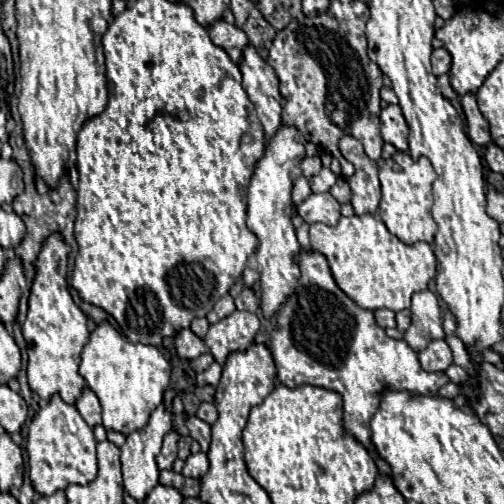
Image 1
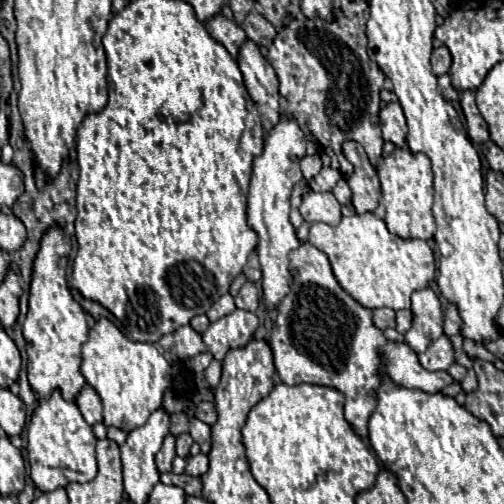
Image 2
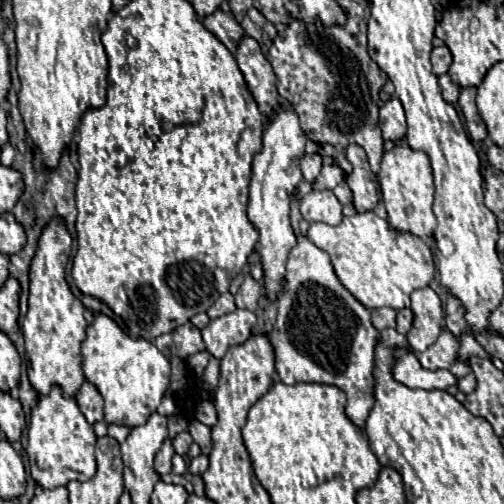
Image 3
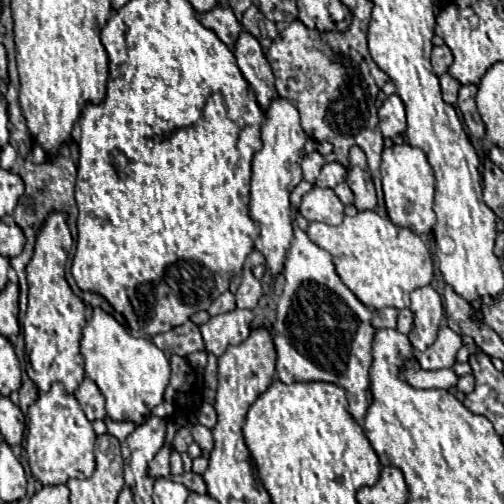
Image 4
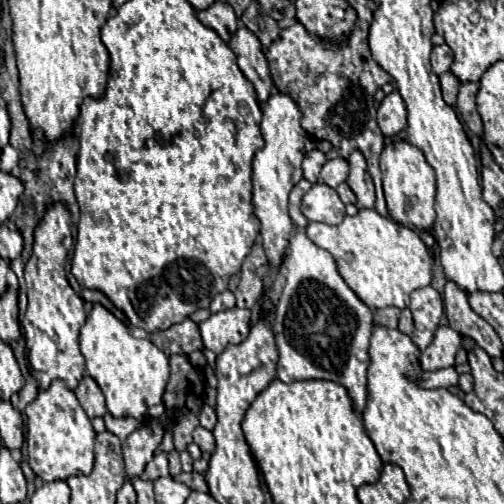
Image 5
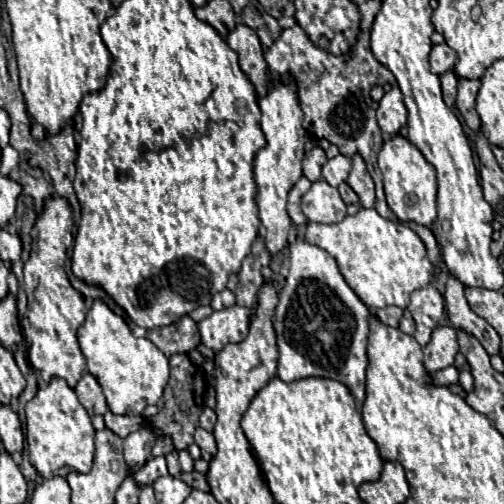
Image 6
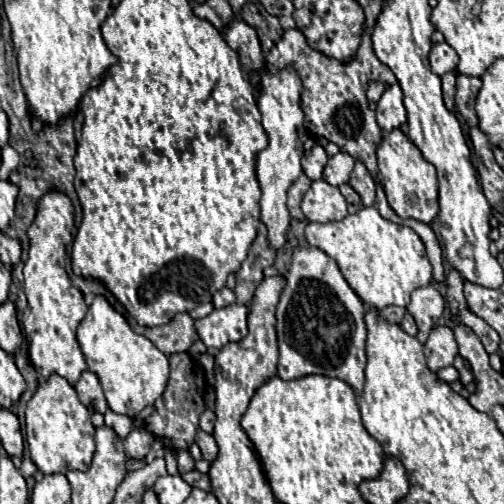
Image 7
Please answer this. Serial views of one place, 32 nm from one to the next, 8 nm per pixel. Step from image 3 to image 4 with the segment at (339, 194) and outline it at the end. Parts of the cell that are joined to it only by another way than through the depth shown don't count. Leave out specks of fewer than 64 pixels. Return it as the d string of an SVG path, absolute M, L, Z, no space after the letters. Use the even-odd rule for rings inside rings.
M340 182L340 184L334 188L334 192L336 192L336 196L340 198L342 204L352 204L352 202L354 202L354 194L352 194L352 190L348 188L346 182Z

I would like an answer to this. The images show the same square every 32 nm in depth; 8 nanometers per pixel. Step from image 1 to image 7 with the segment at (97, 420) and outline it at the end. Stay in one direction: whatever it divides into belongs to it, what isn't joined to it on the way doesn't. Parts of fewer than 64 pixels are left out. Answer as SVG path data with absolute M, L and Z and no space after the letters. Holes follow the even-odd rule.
M84 370L80 380L76 382L76 392L78 392L78 398L80 402L90 410L90 412L100 412L104 414L108 410L108 404L106 404L106 398L104 398L104 392L102 392L102 386L96 378L96 374L92 374L90 370Z

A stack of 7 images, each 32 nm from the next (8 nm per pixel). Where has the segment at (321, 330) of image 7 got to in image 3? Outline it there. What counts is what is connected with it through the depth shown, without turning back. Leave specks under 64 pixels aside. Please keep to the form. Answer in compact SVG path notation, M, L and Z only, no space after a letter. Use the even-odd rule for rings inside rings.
M292 198L290 204L290 219L295 235L298 236L298 244L290 250L288 256L288 274L286 274L286 292L278 300L278 320L270 332L270 342L274 346L276 354L276 372L284 384L298 384L298 382L318 382L318 384L330 384L340 388L348 402L346 402L346 416L364 430L366 418L370 410L374 408L374 348L380 342L380 332L372 326L370 310L362 306L336 278L330 256L316 248L308 238L300 236L299 223L302 215L299 211L300 201Z

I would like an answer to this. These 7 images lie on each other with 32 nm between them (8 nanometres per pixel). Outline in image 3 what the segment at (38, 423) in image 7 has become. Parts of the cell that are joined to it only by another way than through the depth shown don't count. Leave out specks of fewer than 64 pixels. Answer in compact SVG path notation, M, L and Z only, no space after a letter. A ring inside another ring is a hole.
M54 386L52 392L40 398L38 404L32 408L26 454L30 460L30 474L40 488L52 490L58 486L66 486L72 480L90 480L96 474L94 446L96 434L92 426L84 420L84 414L80 412L76 400L64 398L58 386Z

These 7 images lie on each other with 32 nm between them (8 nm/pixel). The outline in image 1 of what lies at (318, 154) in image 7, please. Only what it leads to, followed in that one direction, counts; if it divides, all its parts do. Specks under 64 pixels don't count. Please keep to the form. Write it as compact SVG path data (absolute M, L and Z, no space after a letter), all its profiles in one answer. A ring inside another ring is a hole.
M314 156L314 158L304 158L302 164L300 164L300 168L302 168L302 174L304 174L306 178L312 178L312 176L316 176L316 174L320 172L322 164L320 164L320 158Z

